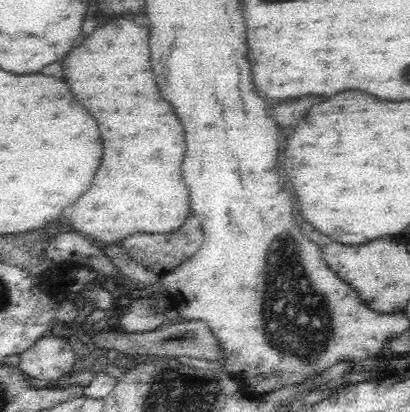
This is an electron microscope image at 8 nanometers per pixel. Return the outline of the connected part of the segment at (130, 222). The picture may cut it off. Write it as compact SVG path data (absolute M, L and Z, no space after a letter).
M115 17L105 25L97 27L81 47L73 49L63 61L65 83L69 85L75 99L91 111L97 119L101 139L103 139L103 161L91 183L91 191L75 201L71 223L83 235L93 237L93 241L111 245L134 233L166 236L178 230L187 209L189 209L188 187L181 177L181 167L185 161L185 131L179 123L173 107L159 95L153 69L149 65L149 45L147 29L137 27L129 19Z

